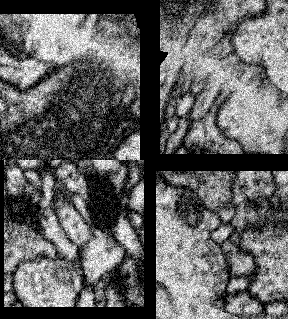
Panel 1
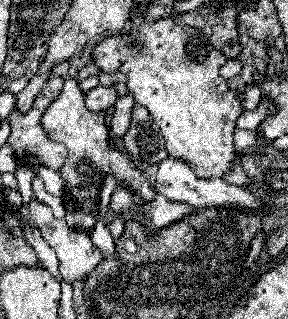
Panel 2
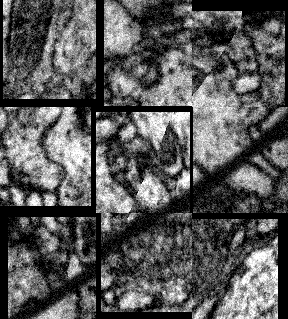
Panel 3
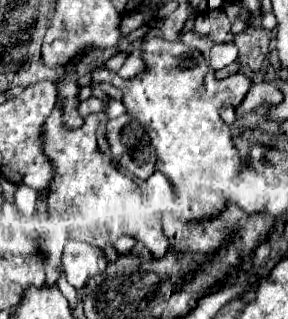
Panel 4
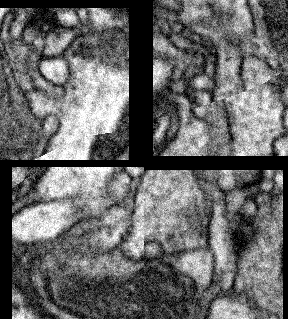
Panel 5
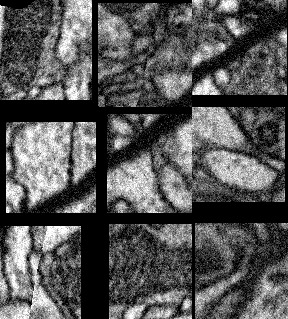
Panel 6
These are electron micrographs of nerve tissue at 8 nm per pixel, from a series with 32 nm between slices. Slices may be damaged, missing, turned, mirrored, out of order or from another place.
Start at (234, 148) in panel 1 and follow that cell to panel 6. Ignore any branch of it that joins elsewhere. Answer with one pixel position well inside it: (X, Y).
(41, 153)

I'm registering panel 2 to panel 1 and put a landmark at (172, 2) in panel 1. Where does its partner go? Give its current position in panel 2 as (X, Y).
(31, 15)

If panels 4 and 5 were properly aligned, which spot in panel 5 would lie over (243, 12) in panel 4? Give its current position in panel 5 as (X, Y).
(32, 26)

